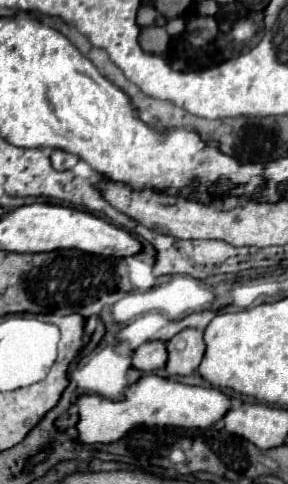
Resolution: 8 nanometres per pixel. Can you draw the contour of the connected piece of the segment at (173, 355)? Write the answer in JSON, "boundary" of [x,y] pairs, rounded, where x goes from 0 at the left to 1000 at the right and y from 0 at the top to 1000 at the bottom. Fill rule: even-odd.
{"boundary":[[[646,678],[625,690],[611,690],[604,698],[590,698],[576,707],[576,723],[583,723],[583,748],[576,748],[576,764],[597,777],[639,777],[639,773],[667,773],[708,731],[708,702],[701,702],[701,686],[674,682],[674,678]]]}

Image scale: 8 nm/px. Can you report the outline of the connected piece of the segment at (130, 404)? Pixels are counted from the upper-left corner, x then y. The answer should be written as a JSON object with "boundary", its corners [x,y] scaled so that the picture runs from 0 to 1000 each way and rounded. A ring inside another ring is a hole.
{"boundary":[[[507,773],[451,798],[444,814],[424,826],[375,826],[361,818],[333,818],[333,814],[285,814],[285,818],[264,822],[257,843],[264,843],[257,864],[271,860],[271,872],[257,880],[264,893],[271,893],[271,913],[285,913],[285,917],[396,917],[438,893],[451,893],[465,880],[493,880],[493,876],[618,880],[618,884],[722,884],[729,876],[757,872],[799,847],[799,822],[750,802],[646,798],[646,793],[625,793],[625,789],[604,789],[604,785],[556,781],[542,773]]]}

